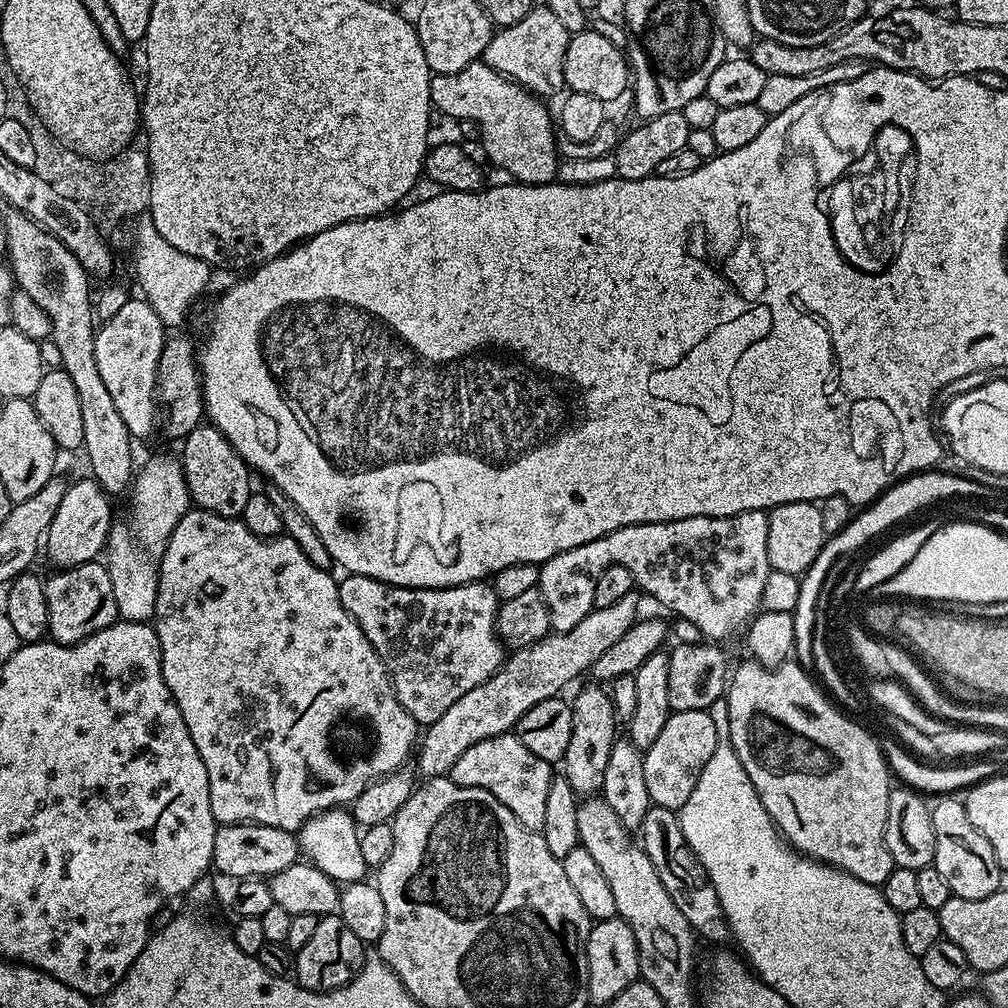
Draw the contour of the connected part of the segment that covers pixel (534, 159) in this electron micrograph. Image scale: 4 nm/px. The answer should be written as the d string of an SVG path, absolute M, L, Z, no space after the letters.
M477 62L466 66L462 70L458 70L454 74L436 74L433 75L432 81L430 82L430 98L432 99L432 107L442 110L448 118L453 121L459 121L462 119L470 119L476 122L480 127L480 138L481 143L484 144L488 160L494 164L497 169L502 171L508 171L513 181L521 184L550 184L557 179L558 176L558 128L554 123L554 116L548 113L548 108L541 97L536 96L528 89L522 87L520 84L515 84L513 80L508 79L507 76L502 75L500 72L493 70L489 64L483 62Z

